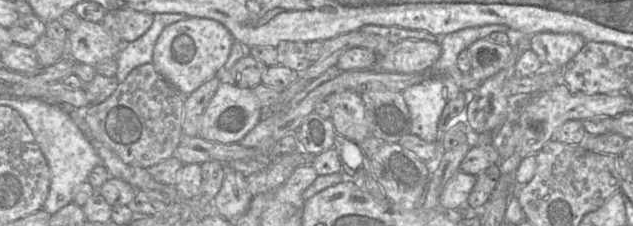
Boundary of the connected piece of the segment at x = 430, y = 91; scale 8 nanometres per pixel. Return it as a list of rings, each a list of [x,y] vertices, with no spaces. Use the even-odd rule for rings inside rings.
[[[491,24],[491,25],[484,25],[484,26],[477,26],[477,27],[468,27],[447,34],[441,38],[440,40],[441,55],[439,59],[435,62],[435,64],[432,66],[432,68],[427,69],[433,71],[435,73],[434,76],[419,84],[413,85],[402,92],[403,98],[408,106],[411,115],[410,134],[417,135],[418,137],[420,137],[421,139],[427,142],[436,142],[437,127],[438,127],[438,122],[440,120],[441,114],[445,109],[446,105],[448,104],[448,102],[453,98],[455,98],[461,91],[459,87],[459,82],[461,80],[461,77],[464,75],[464,73],[462,73],[457,66],[457,58],[459,54],[463,50],[467,49],[473,42],[482,38],[486,38],[493,32],[507,33],[509,29],[510,28],[508,26],[502,24]]]

